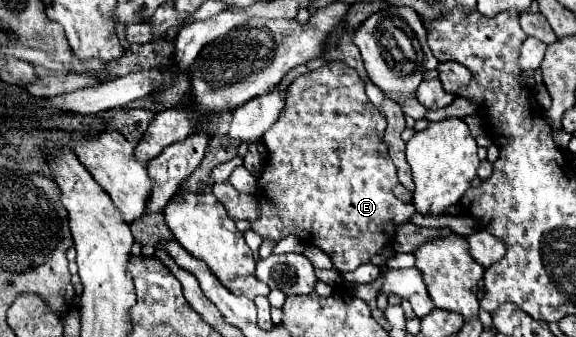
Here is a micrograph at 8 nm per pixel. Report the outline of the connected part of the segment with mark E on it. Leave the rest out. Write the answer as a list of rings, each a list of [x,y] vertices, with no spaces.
[[[328,63],[326,67],[320,67],[316,71],[310,71],[306,75],[300,75],[298,79],[294,79],[292,85],[288,87],[288,99],[286,99],[286,105],[284,105],[278,121],[262,135],[262,141],[266,145],[266,149],[268,149],[268,161],[264,165],[264,171],[262,171],[260,179],[258,179],[256,199],[258,199],[258,205],[260,205],[260,219],[256,219],[252,223],[252,229],[262,239],[274,239],[274,241],[280,241],[280,239],[284,239],[288,235],[294,235],[300,241],[304,241],[304,237],[306,237],[306,243],[308,245],[320,247],[326,255],[330,255],[330,259],[334,263],[334,269],[340,271],[340,273],[354,271],[358,265],[368,263],[372,255],[376,255],[382,247],[386,247],[386,245],[392,243],[392,237],[394,237],[396,227],[400,223],[406,223],[416,213],[416,209],[410,203],[398,201],[392,195],[392,187],[398,183],[398,177],[396,177],[396,167],[394,167],[394,163],[392,163],[392,159],[388,155],[388,147],[384,143],[384,129],[386,129],[386,119],[380,117],[380,113],[376,111],[376,107],[366,97],[366,93],[364,93],[364,81],[358,77],[358,73],[354,69],[346,67],[346,63]]]

